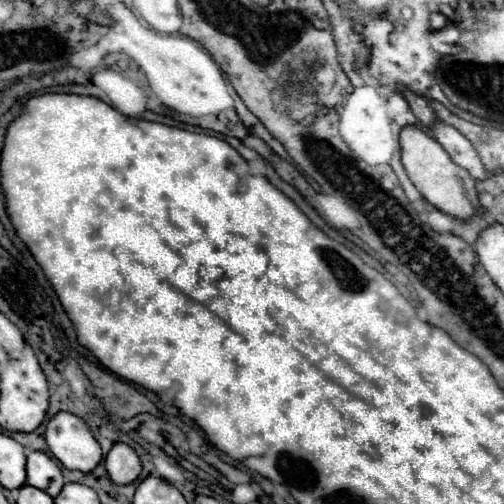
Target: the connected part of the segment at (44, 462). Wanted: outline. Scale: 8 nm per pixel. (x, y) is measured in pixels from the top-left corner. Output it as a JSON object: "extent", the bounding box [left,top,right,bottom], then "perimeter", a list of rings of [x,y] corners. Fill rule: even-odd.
{"extent":[28,452,64,498],"perimeter":[[[28,452],[28,484],[56,498],[64,486],[64,476],[58,464],[46,452]]]}

